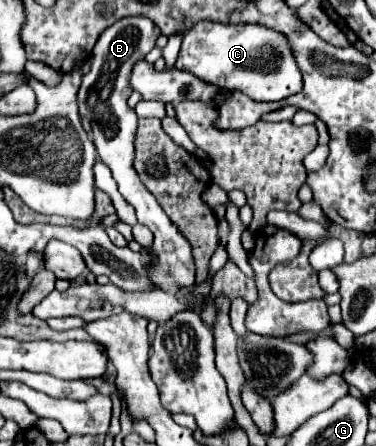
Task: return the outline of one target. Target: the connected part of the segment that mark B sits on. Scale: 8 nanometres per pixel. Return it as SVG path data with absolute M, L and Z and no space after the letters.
M123 17L113 23L103 35L99 37L97 45L91 51L91 69L83 75L81 89L79 89L79 111L89 117L91 131L95 137L99 159L111 169L113 179L119 185L119 193L125 197L127 203L135 207L137 221L149 227L155 235L153 251L157 257L151 263L151 279L161 289L175 291L177 287L191 287L195 285L195 267L189 243L179 235L177 227L169 221L165 211L159 207L157 199L147 191L141 179L135 173L133 159L135 159L135 133L137 133L137 115L129 109L127 99L133 93L131 89L131 69L137 61L141 61L153 47L157 37L161 35L159 27L147 17Z

